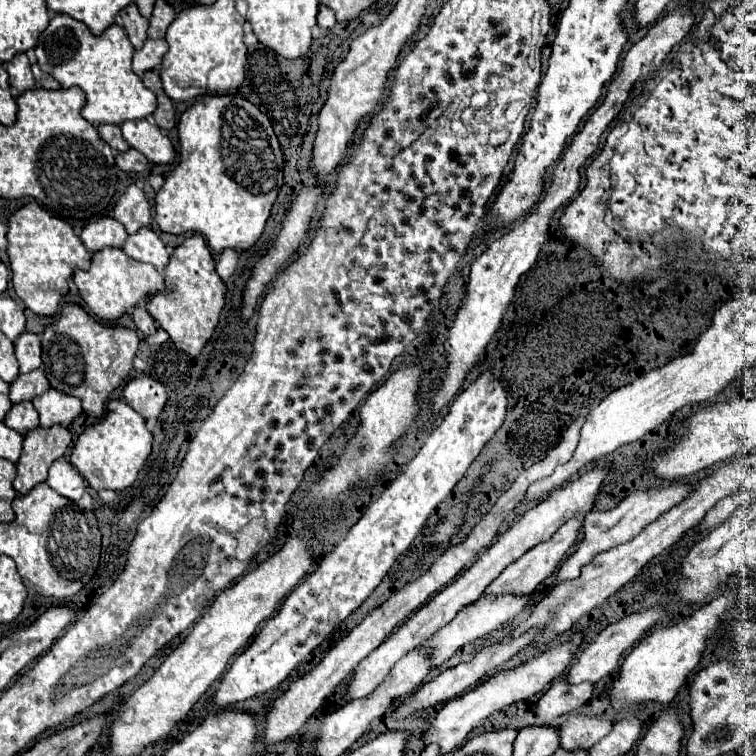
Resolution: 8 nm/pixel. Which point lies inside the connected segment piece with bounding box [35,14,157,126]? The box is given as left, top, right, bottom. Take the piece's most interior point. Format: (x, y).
(100, 65)

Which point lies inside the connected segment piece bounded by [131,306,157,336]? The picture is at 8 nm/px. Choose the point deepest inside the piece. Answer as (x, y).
(142, 318)

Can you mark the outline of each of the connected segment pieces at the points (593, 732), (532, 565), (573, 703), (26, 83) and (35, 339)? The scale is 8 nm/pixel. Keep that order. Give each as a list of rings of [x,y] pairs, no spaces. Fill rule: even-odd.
[[[569,716],[559,728],[559,748],[567,752],[589,750],[595,742],[611,732],[611,722],[587,716]]]
[[[577,514],[573,516],[571,520],[567,520],[563,526],[559,526],[559,530],[549,538],[545,540],[543,544],[537,544],[535,548],[531,548],[527,554],[523,554],[523,558],[519,558],[517,562],[513,562],[511,566],[507,566],[501,576],[497,580],[493,580],[489,584],[489,588],[485,592],[491,592],[491,594],[501,594],[501,592],[515,592],[515,594],[531,594],[537,590],[537,586],[541,586],[547,578],[553,576],[557,564],[561,562],[561,558],[567,554],[567,550],[575,544],[581,528],[583,528],[583,522],[585,522],[585,516],[583,514]]]
[[[559,680],[539,698],[533,714],[537,720],[559,718],[563,714],[581,708],[591,698],[591,694],[593,694],[593,684],[589,682],[583,682],[579,686],[567,686],[567,682]]]
[[[25,54],[15,56],[11,62],[7,62],[5,68],[9,72],[9,84],[13,86],[15,92],[23,94],[27,90],[39,88],[35,78],[33,78],[33,72],[31,72],[31,66],[29,66],[29,60],[27,60]]]
[[[25,332],[15,342],[15,354],[21,366],[21,374],[37,370],[41,366],[41,340],[37,334]]]

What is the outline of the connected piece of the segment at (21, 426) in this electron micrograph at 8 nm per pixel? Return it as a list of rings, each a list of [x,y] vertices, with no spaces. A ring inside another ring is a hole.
[[[21,402],[21,404],[13,404],[13,410],[7,414],[3,422],[5,426],[25,436],[29,430],[35,430],[39,426],[39,414],[31,402]]]

